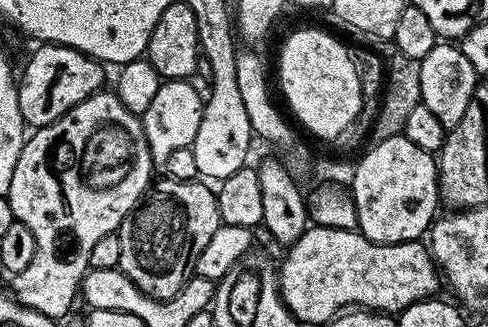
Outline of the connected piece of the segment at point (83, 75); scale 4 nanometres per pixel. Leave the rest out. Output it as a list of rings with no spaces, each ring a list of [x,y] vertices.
[[[43,44],[31,54],[23,74],[18,79],[19,99],[21,100],[21,116],[28,127],[38,128],[53,124],[65,112],[69,112],[81,100],[100,93],[103,86],[104,63],[82,54],[68,46]]]

